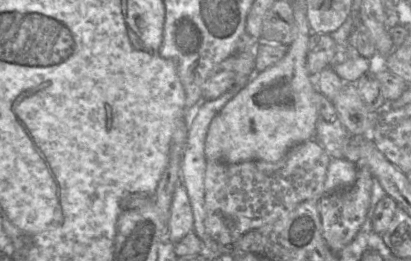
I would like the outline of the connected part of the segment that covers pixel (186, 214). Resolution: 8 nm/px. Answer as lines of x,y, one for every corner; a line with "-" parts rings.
179,184
174,191
168,229
169,240
172,244
179,242
194,230
192,207
183,184

